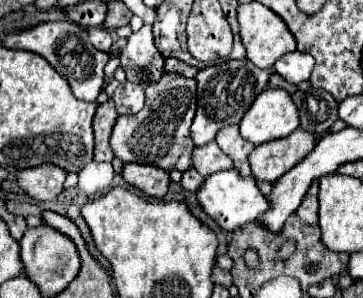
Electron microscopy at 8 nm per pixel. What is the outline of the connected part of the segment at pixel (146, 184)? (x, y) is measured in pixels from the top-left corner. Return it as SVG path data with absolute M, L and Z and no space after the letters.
M125 164L121 174L127 180L127 184L139 188L141 192L153 198L163 198L171 184L169 174L165 170L147 164Z

